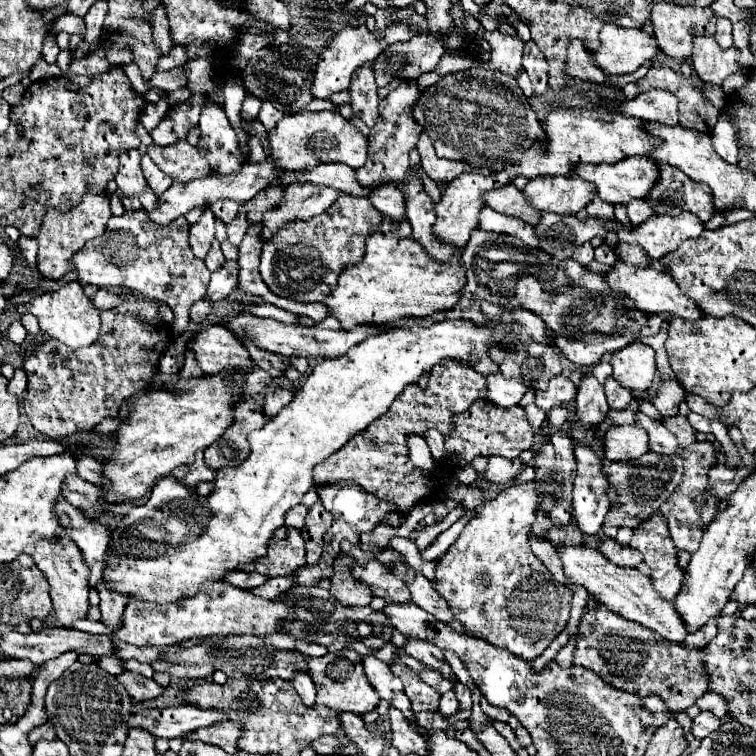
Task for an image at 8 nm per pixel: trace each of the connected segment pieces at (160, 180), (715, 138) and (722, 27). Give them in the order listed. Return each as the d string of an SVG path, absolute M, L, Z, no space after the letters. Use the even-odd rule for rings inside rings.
M142 155L142 171L144 171L144 175L146 175L146 181L150 183L150 189L152 189L156 195L162 195L162 193L172 185L170 177L166 177L166 175L158 169L158 165L156 165L148 155Z
M726 111L720 113L718 123L712 129L712 143L716 153L726 161L736 165L738 163L738 141L736 141L736 131L732 127L732 123L728 121Z
M718 19L716 21L716 33L714 33L716 43L722 49L728 49L732 45L732 23L728 19Z

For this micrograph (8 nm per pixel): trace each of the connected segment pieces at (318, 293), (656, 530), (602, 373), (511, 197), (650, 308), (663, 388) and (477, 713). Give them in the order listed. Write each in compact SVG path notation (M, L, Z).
M342 195L330 213L312 217L308 221L294 221L288 231L278 231L272 239L268 239L262 247L262 257L260 257L260 275L262 281L270 287L270 291L278 297L294 299L300 303L322 303L326 295L330 295L338 275L342 273L344 267L348 265L358 265L360 257L364 255L364 241L370 233L378 231L382 221L380 211L370 205L368 199L354 199L352 195Z
M662 513L652 515L634 529L630 547L644 555L644 563L652 569L654 589L672 601L682 589L684 571L678 567L678 549L670 539Z
M606 353L588 373L590 375L594 375L602 385L604 385L604 381L612 375L612 367L610 367L610 357L612 357L612 353Z
M506 185L506 187L500 187L498 191L486 193L486 203L494 211L518 217L518 219L526 221L532 227L536 227L542 221L542 213L534 211L530 207L530 203L526 203L524 193L518 191L514 185Z
M616 263L614 271L606 275L606 281L614 291L622 291L628 297L632 297L636 301L636 307L646 313L668 313L670 317L682 317L690 321L698 321L704 317L702 309L682 289L676 287L674 279L668 273L660 273L652 267L642 269L642 267L630 267L626 263Z
M662 381L656 397L654 397L654 407L664 415L664 417L674 417L678 415L678 405L684 399L684 389L678 381Z
M478 688L471 691L473 700L472 714L468 722L474 731L477 731L482 725L492 725L493 720L490 719L480 708L481 693Z

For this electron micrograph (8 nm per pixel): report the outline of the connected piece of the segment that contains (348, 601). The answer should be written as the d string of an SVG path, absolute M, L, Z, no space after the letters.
M334 567L334 577L330 579L332 587L330 593L342 603L342 605L370 605L370 587L358 579L354 579L352 571L348 573L344 567Z

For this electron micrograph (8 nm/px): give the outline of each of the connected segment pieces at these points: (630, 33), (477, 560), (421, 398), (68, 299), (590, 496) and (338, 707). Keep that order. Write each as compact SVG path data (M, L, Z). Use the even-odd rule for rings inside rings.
M604 25L598 33L598 39L600 45L586 51L590 53L592 63L602 69L606 77L634 73L660 51L654 35L648 35L642 29Z
M534 481L512 485L488 501L444 553L434 581L434 589L450 603L454 619L466 627L466 635L504 647L526 661L542 655L564 631L572 605L572 589L554 583L528 545L528 531L540 501L536 485Z
M442 359L438 367L432 367L426 389L422 389L418 383L406 387L406 391L398 395L398 399L394 399L382 419L370 423L370 427L354 435L354 439L350 439L346 447L338 449L338 453L330 455L330 459L324 459L322 463L318 463L318 467L314 467L314 481L324 483L350 479L378 499L392 501L406 511L414 505L420 505L422 501L436 501L436 495L442 489L440 481L444 481L452 473L452 467L438 463L438 467L432 471L416 469L408 459L406 437L426 437L428 429L438 429L442 435L448 435L454 429L452 417L458 411L454 411L454 407L446 407L442 399L486 399L486 389L488 387L484 375L480 375L472 367L462 367L460 363L454 363L454 359Z
M74 281L66 283L58 291L34 297L28 305L16 305L16 313L18 315L24 315L24 313L34 315L38 319L40 331L44 331L46 335L58 339L60 343L64 343L72 349L92 345L100 333L100 311L92 305L92 301L84 295L82 287Z
M576 445L576 481L572 519L586 535L596 535L602 527L604 515L610 509L606 493L606 475L602 475L602 461L590 447Z
M342 649L340 653L326 653L324 657L312 657L310 673L312 673L312 681L318 691L318 695L316 695L318 705L326 705L338 713L350 711L356 715L364 715L364 713L376 709L376 705L380 701L378 693L374 691L374 687L370 687L370 681L364 675L362 655L358 655L352 649Z

